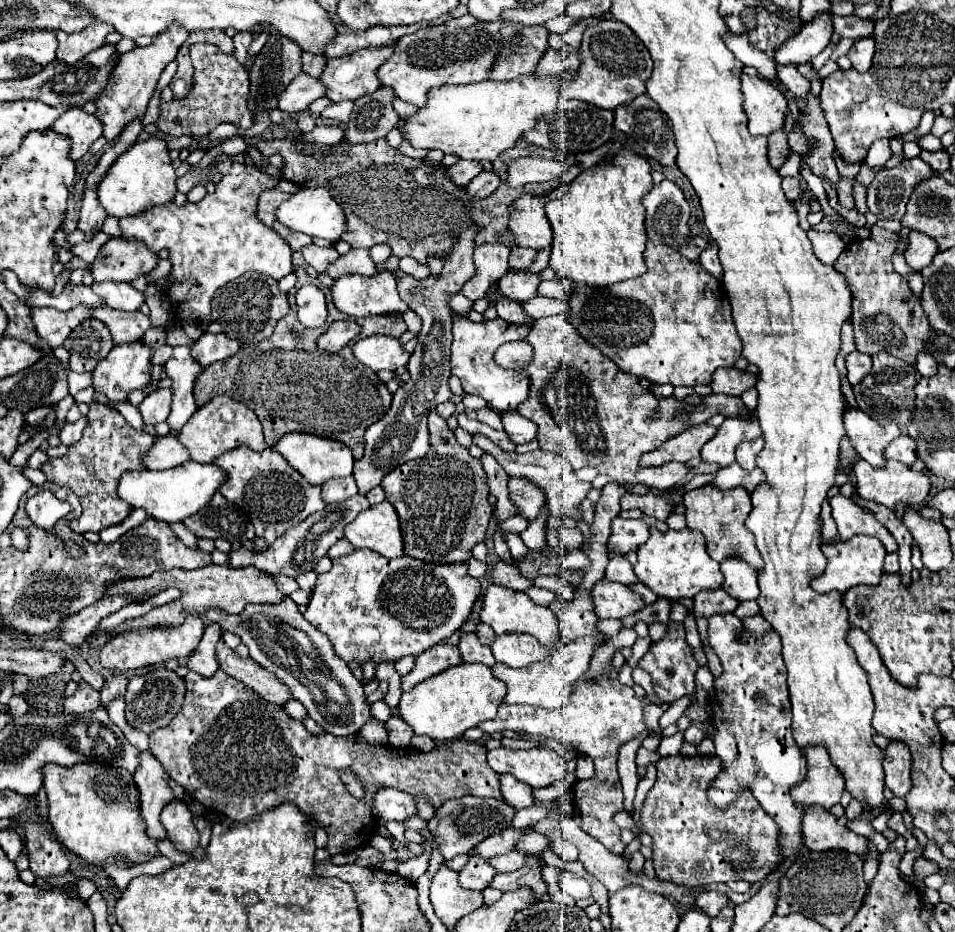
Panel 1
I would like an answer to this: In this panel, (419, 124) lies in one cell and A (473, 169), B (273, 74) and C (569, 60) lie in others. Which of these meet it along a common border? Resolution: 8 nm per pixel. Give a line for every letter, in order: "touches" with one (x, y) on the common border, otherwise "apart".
A: touches (467, 159)
B: apart
C: touches (554, 75)

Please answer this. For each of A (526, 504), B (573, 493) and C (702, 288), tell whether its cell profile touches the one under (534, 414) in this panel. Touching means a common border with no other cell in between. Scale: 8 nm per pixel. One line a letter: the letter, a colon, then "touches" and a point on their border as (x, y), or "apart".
A: apart
B: touches (559, 456)
C: touches (599, 350)

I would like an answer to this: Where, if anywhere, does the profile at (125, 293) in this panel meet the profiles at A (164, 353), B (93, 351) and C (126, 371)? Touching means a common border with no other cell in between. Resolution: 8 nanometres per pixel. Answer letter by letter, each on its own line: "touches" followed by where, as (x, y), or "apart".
A: apart
B: apart
C: apart

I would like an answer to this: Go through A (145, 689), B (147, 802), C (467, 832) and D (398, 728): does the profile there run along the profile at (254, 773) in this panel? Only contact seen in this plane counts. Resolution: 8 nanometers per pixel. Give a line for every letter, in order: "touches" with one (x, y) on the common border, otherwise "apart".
A: touches (177, 712)
B: touches (160, 763)
C: touches (469, 795)
D: touches (398, 747)

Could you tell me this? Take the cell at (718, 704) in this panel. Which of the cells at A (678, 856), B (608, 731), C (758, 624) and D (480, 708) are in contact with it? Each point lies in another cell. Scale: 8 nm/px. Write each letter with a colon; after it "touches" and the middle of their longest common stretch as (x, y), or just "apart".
A: touches (755, 799)
B: apart
C: touches (744, 629)
D: apart

